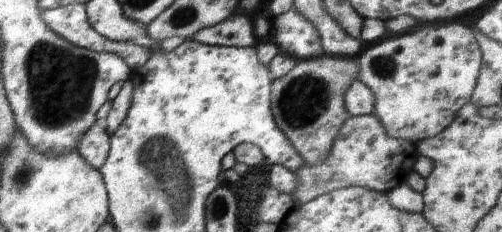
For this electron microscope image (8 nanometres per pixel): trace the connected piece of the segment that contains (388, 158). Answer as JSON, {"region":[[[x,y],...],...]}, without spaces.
{"region":[[[375,114],[349,116],[338,130],[328,158],[318,166],[304,165],[298,170],[301,183],[294,194],[294,205],[310,202],[321,194],[350,186],[387,194],[407,182],[419,157],[416,143],[388,136]]]}

